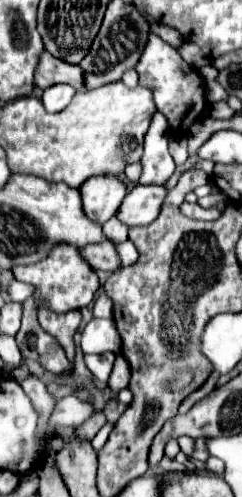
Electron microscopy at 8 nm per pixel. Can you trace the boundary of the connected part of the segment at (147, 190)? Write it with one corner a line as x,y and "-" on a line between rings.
136,184
128,192
128,196
126,196
126,200
120,206
120,212
116,216
126,226
150,224
158,218
166,194
168,194
168,190
164,186
158,186
158,184
140,186
140,184

